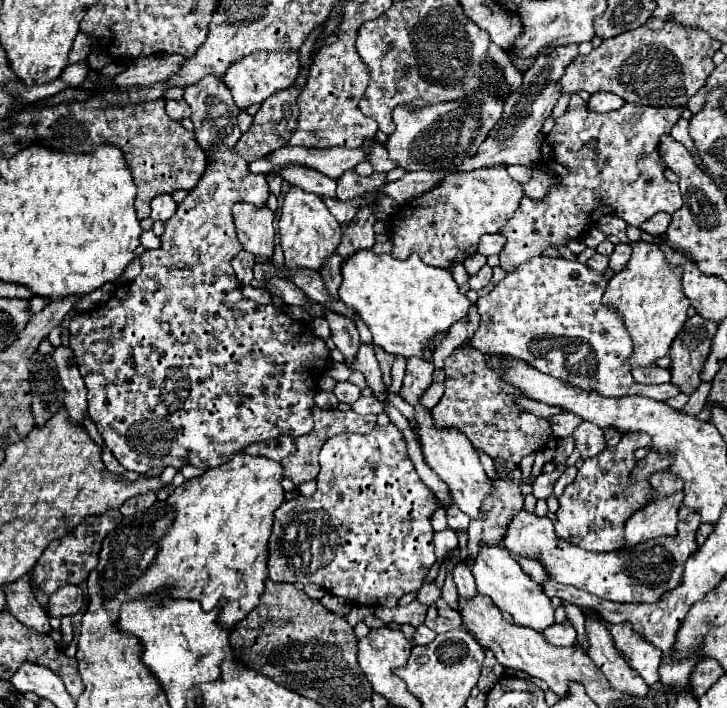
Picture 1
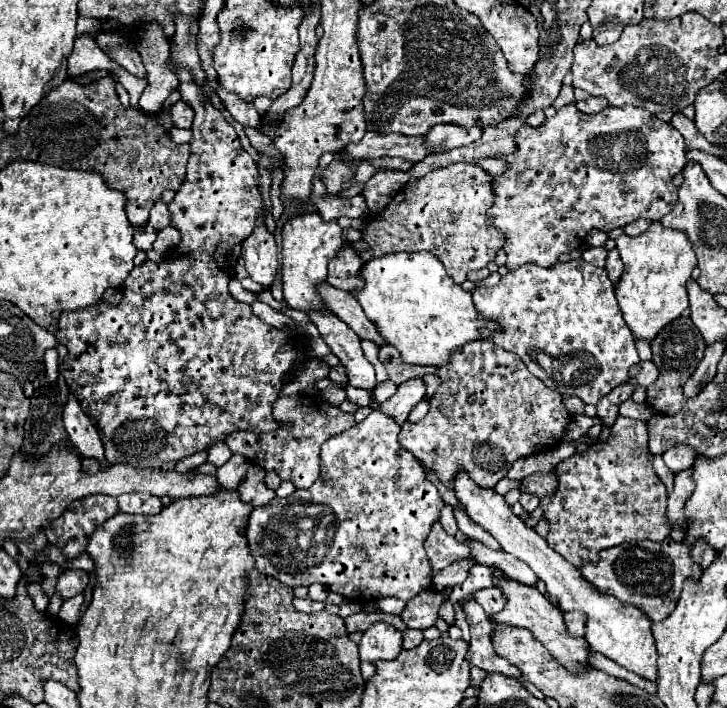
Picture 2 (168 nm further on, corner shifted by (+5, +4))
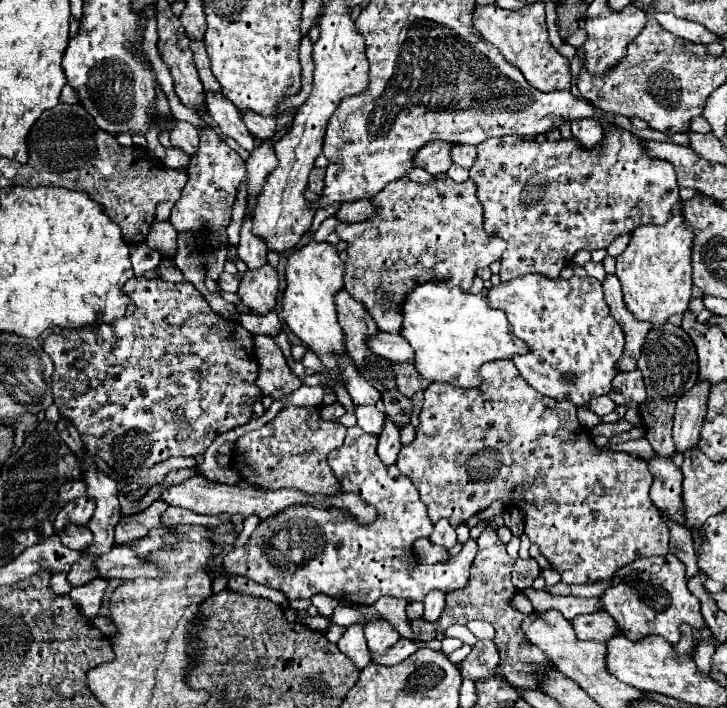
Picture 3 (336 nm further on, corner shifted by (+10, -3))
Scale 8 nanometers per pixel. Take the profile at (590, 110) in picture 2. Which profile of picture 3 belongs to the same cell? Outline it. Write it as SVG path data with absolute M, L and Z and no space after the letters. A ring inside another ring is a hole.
M574 120L572 122L572 134L580 140L582 146L590 148L600 142L600 134L604 134L604 128L596 124L596 120Z

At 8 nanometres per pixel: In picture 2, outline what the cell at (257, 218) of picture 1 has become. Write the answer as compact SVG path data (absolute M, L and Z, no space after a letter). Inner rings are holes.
M261 225L255 227L243 245L243 265L249 271L249 277L263 287L271 287L279 273L277 243L275 237Z

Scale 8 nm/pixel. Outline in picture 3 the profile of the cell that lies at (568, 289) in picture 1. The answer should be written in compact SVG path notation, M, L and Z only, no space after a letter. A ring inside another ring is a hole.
M528 274L518 276L510 282L500 282L498 286L492 286L488 290L488 302L492 308L504 310L508 316L508 322L514 330L514 336L524 340L530 348L530 352L512 356L514 366L518 368L520 376L540 394L556 398L556 400L570 400L576 406L588 406L590 400L604 396L610 392L610 384L620 370L616 368L622 352L624 352L624 332L616 324L616 320L608 312L608 304L602 296L602 284L592 278L580 278L572 276L570 280L556 278L548 280L540 274Z

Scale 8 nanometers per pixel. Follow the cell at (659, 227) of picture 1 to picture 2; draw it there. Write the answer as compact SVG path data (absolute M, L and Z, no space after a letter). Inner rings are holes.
M637 219L637 221L629 223L629 225L625 225L625 227L623 227L623 233L625 233L625 235L629 235L629 237L635 237L635 235L641 235L649 225L651 225L651 221Z

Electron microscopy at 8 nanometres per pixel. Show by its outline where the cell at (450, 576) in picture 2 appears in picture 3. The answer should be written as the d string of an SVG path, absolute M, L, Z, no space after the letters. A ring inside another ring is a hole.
M432 590L432 592L428 592L428 596L424 598L424 618L426 620L436 620L440 614L442 614L442 610L444 610L444 592L440 592L440 590Z

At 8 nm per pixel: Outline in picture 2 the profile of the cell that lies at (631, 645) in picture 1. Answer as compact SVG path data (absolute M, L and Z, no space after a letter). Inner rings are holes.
M457 473L455 495L463 503L467 515L485 531L489 531L501 543L503 551L515 555L537 573L537 577L547 585L549 595L559 599L563 611L583 611L587 615L585 639L595 653L605 655L607 659L637 673L639 677L645 677L649 681L657 679L657 649L651 631L653 621L645 617L645 613L633 607L623 607L621 601L617 601L615 597L599 593L577 571L577 567L569 565L569 561L565 561L557 551L547 545L543 537L535 533L535 529L529 529L517 515L511 513L511 507L505 503L503 495L495 493L493 489L481 489L479 485L473 485L473 481L465 477L465 473Z

